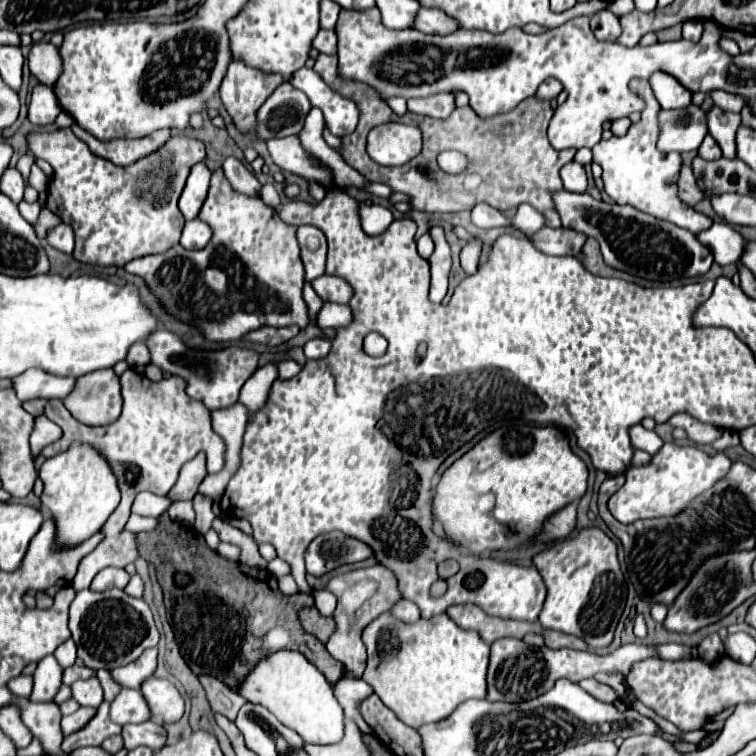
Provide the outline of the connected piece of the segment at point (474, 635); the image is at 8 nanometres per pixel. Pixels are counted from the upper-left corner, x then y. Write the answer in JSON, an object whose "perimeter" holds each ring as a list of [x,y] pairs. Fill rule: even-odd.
{"perimeter":[[[381,613],[363,629],[363,643],[367,647],[367,669],[363,681],[367,681],[379,699],[409,727],[437,723],[453,709],[467,699],[483,699],[487,693],[485,673],[489,663],[489,645],[479,637],[477,631],[461,629],[455,625],[447,613],[441,613],[433,619],[419,619],[417,623],[399,623],[391,613]]]}

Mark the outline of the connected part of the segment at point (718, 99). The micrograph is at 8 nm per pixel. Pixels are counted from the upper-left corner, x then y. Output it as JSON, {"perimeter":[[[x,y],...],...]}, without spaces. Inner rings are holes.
{"perimeter":[[[709,91],[709,97],[713,99],[713,103],[725,111],[733,111],[733,113],[739,113],[741,107],[743,107],[743,97],[741,95],[731,95],[731,93],[723,93],[723,91]]]}

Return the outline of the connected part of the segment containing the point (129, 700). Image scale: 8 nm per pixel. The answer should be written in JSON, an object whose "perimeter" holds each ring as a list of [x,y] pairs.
{"perimeter":[[[121,689],[121,693],[113,699],[109,717],[113,723],[125,725],[125,723],[141,723],[151,717],[149,707],[141,695],[141,691],[135,689]]]}

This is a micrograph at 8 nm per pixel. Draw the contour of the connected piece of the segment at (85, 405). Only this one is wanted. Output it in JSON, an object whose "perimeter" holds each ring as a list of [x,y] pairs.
{"perimeter":[[[99,369],[77,377],[77,383],[63,399],[63,405],[85,425],[109,425],[122,411],[119,387],[119,377],[113,369]]]}

